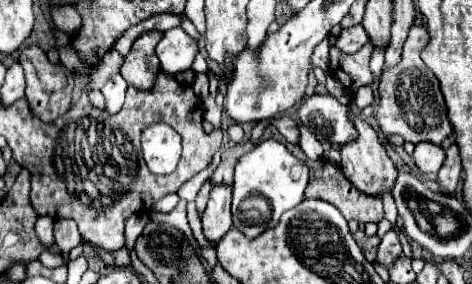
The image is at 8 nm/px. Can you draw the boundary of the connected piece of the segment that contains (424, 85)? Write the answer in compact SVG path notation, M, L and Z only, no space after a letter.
M412 26L404 42L400 64L396 64L392 70L384 70L380 76L380 86L378 86L380 104L376 110L376 120L384 136L400 134L406 142L412 144L418 142L440 144L444 138L448 138L454 132L448 120L448 110L438 80L420 58L420 52L426 48L428 42L430 42L428 30L424 26Z

